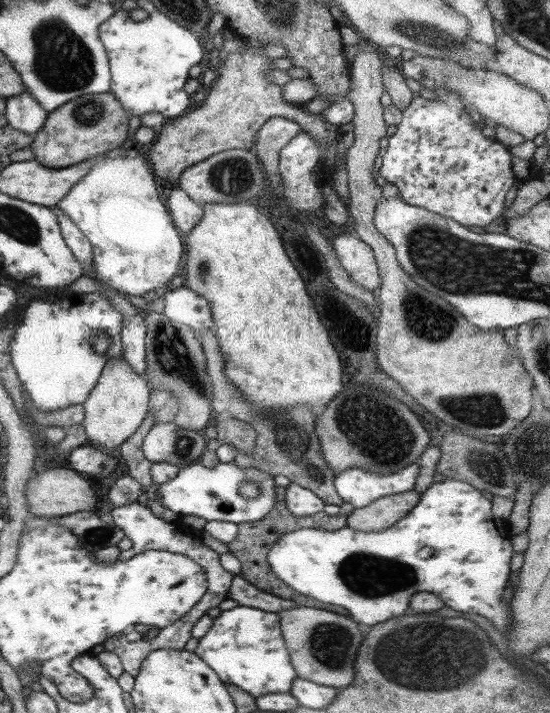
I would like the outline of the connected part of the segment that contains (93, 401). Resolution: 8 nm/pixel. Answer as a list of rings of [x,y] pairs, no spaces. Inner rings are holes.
[[[109,358],[103,365],[98,379],[82,402],[84,417],[82,425],[90,446],[109,453],[134,433],[148,412],[148,384],[123,358]]]

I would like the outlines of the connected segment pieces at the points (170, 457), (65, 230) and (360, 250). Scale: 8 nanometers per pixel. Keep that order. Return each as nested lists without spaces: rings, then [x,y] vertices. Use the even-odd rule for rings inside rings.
[[[173,422],[153,423],[142,442],[142,451],[149,462],[167,462],[181,469],[199,462],[206,442],[203,433],[179,428]]]
[[[55,206],[51,209],[55,214],[55,219],[57,219],[57,225],[59,225],[59,231],[65,246],[79,261],[83,274],[87,276],[86,274],[90,271],[92,262],[92,248],[89,240],[85,239],[85,236],[71,224],[67,216],[63,216],[62,210]]]
[[[351,233],[337,236],[331,246],[339,264],[356,285],[370,292],[379,287],[378,268],[367,244]]]

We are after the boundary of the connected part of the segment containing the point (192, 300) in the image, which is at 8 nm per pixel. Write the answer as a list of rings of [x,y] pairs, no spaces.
[[[180,287],[173,288],[163,298],[165,316],[175,323],[190,326],[197,338],[205,331],[213,331],[209,306],[205,304],[205,300],[201,300],[201,296],[195,296],[186,287]]]

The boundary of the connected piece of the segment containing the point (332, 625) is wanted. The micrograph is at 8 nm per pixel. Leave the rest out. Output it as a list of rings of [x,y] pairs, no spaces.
[[[305,606],[281,609],[276,615],[297,677],[334,689],[343,688],[353,680],[353,659],[357,644],[361,642],[361,636],[365,632],[359,629],[361,626],[358,623],[338,613]]]

